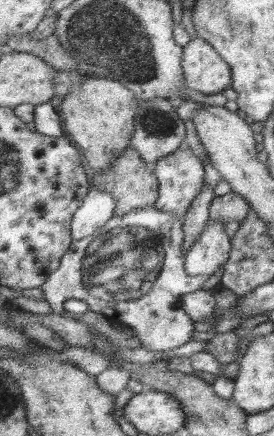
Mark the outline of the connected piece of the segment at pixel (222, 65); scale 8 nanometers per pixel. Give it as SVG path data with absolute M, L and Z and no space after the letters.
M192 38L184 46L183 66L188 87L205 95L223 93L233 83L232 67L203 38Z

